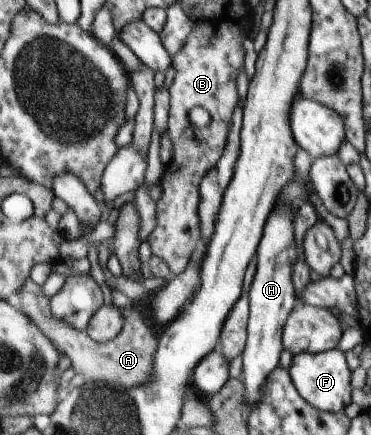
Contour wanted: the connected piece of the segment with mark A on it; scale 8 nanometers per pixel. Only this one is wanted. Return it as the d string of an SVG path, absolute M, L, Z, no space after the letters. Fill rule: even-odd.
M29 277L23 280L17 295L23 313L30 317L39 331L54 343L59 352L62 351L67 355L75 374L83 376L88 381L93 379L116 383L126 388L141 386L150 379L156 341L139 304L131 305L128 309L120 309L124 317L121 331L113 339L105 343L97 343L85 330L75 329L65 321L58 320L51 313L48 299L42 294L41 288Z

